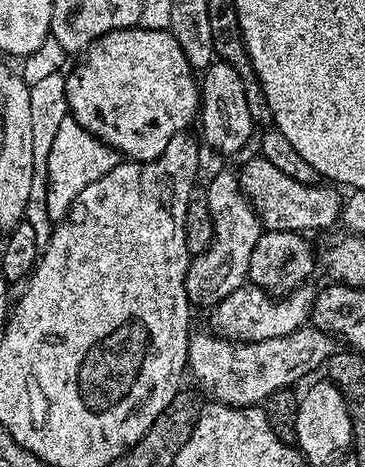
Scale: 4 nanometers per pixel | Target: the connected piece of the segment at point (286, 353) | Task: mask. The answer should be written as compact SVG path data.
M306 326L279 338L267 338L252 342L234 342L220 334L213 336L194 335L189 341L189 362L191 376L198 380L214 397L218 404L230 404L232 408L251 408L264 405L269 395L284 388L297 386L304 376L312 374L316 368L325 368L333 357L334 337L326 329L316 326Z

